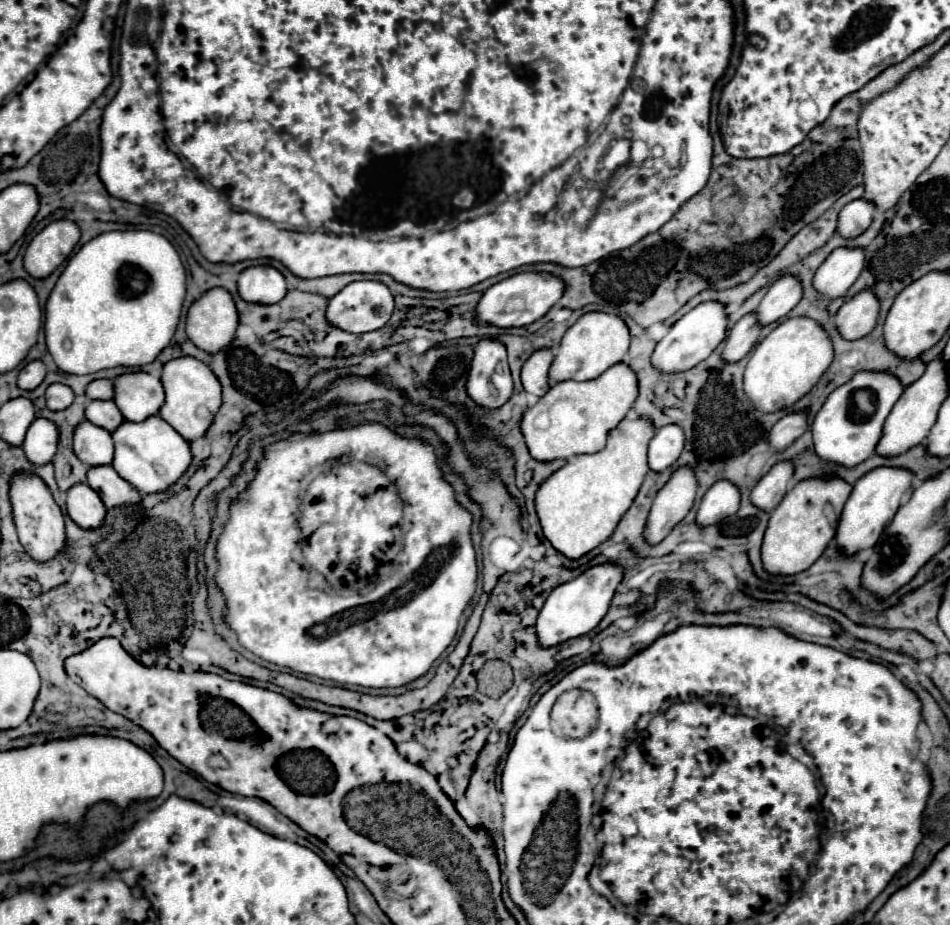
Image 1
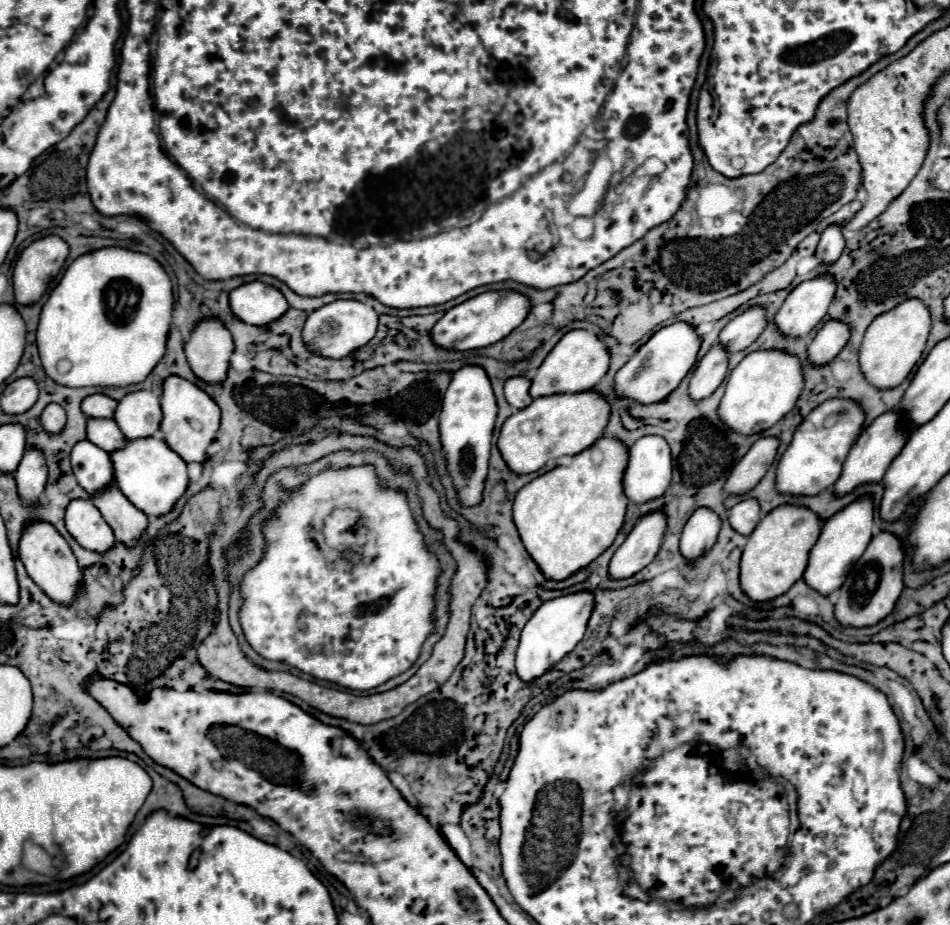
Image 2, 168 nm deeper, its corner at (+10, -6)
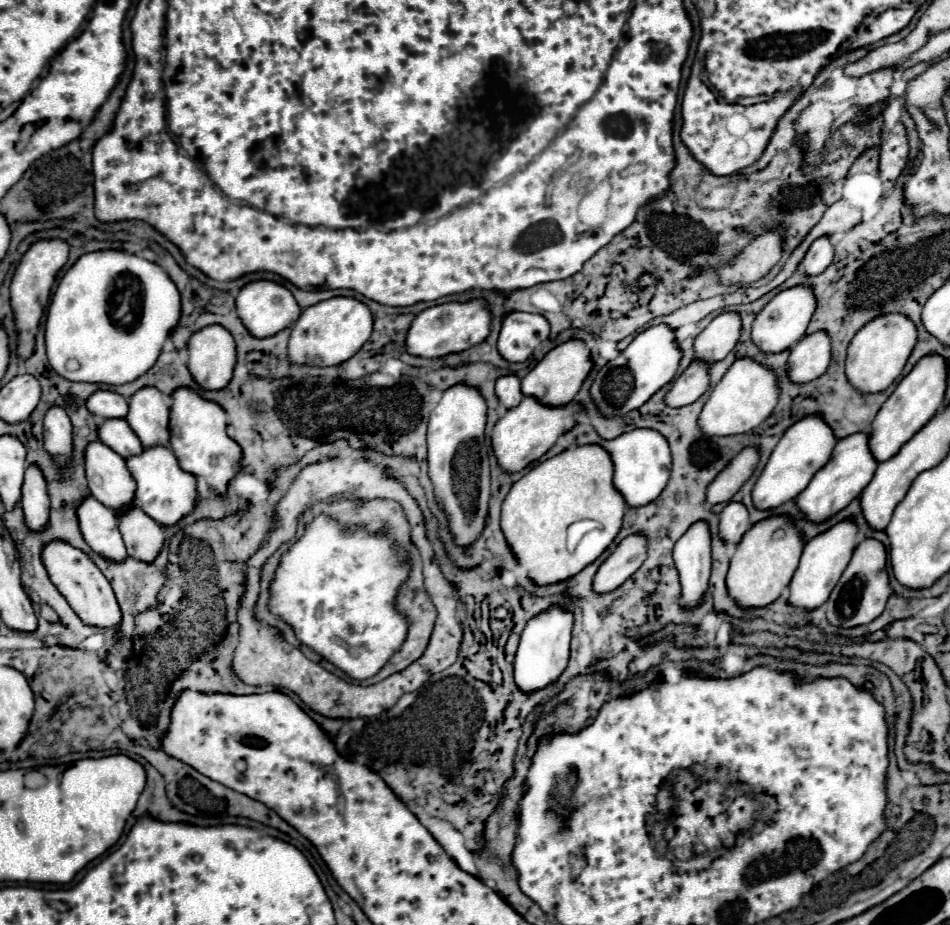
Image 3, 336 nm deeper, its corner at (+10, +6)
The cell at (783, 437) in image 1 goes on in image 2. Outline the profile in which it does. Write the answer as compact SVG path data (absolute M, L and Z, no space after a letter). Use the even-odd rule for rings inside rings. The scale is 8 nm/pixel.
M762 436L760 440L756 440L756 444L752 444L748 454L732 470L730 478L726 480L724 492L726 494L746 494L748 490L752 490L772 466L778 444L780 444L778 436Z

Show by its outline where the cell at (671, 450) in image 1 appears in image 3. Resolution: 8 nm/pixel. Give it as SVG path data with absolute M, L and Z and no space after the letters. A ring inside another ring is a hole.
M638 428L632 432L626 432L624 436L618 436L616 440L600 440L600 436L596 436L592 432L588 436L578 436L576 444L586 444L586 442L600 444L610 454L610 458L614 462L612 484L624 496L628 506L632 506L632 508L646 506L652 500L656 500L656 496L660 496L660 492L664 490L664 486L668 482L670 466L672 466L668 442L664 440L664 436L660 432L648 430L648 428Z

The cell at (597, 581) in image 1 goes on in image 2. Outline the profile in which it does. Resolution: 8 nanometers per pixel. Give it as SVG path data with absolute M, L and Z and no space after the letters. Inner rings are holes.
M582 590L582 592L572 592L572 594L546 600L532 614L532 618L522 630L520 646L516 652L516 672L524 682L532 682L534 678L542 676L550 666L554 666L560 658L564 658L568 652L576 648L576 644L582 640L586 632L594 604L596 604L594 592Z

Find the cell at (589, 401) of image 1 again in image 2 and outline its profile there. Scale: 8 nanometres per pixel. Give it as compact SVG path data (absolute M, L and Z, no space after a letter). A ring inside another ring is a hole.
M596 390L576 394L556 394L536 398L530 406L512 414L500 432L498 448L502 458L516 474L540 470L550 458L574 456L590 448L604 432L610 420L610 404Z

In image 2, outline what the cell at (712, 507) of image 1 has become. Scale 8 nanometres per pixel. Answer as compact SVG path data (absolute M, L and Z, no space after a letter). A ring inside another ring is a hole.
M696 508L696 512L688 518L682 538L680 538L680 550L688 560L698 558L706 550L710 550L716 542L718 530L720 530L720 516L712 512L710 508Z

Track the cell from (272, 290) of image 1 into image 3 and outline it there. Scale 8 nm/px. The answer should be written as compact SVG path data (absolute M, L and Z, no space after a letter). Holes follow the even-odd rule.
M258 280L258 282L246 284L236 298L236 308L238 308L238 316L240 316L242 324L256 338L268 338L284 328L290 328L300 318L300 312L302 312L298 302L294 300L292 292L270 280Z

